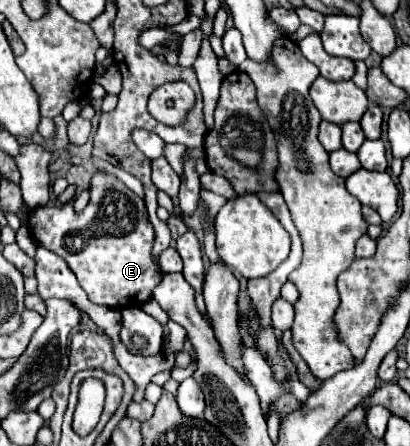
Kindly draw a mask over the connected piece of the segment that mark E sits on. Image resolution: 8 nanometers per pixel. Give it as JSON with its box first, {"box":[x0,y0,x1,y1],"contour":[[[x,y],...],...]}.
{"box":[30,172,160,308],"contour":[[[106,172],[94,174],[90,204],[84,212],[76,214],[72,204],[54,208],[42,206],[30,214],[30,230],[38,244],[60,254],[68,262],[82,290],[88,294],[88,300],[94,304],[110,308],[140,306],[140,294],[142,304],[148,302],[152,290],[160,282],[160,272],[150,256],[154,228],[148,222],[144,200]]]}

